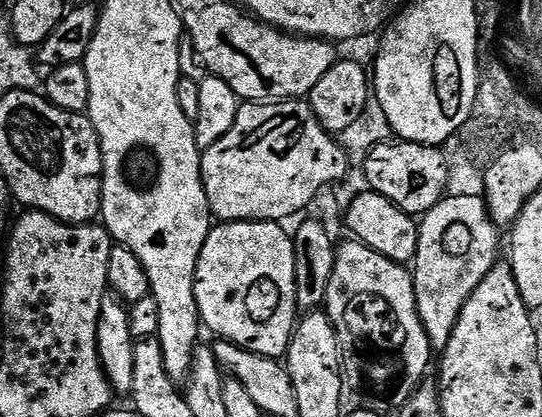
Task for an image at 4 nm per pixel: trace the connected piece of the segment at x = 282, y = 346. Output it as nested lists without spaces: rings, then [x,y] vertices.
[[[225,221],[217,224],[208,233],[206,243],[202,247],[202,255],[198,255],[198,267],[196,268],[196,282],[194,283],[194,295],[198,303],[200,319],[205,330],[208,329],[221,341],[228,341],[231,345],[242,347],[259,357],[271,357],[280,359],[288,352],[288,344],[292,341],[292,330],[298,324],[298,310],[296,308],[296,284],[294,283],[294,247],[292,237],[284,230],[285,226],[278,221]]]

